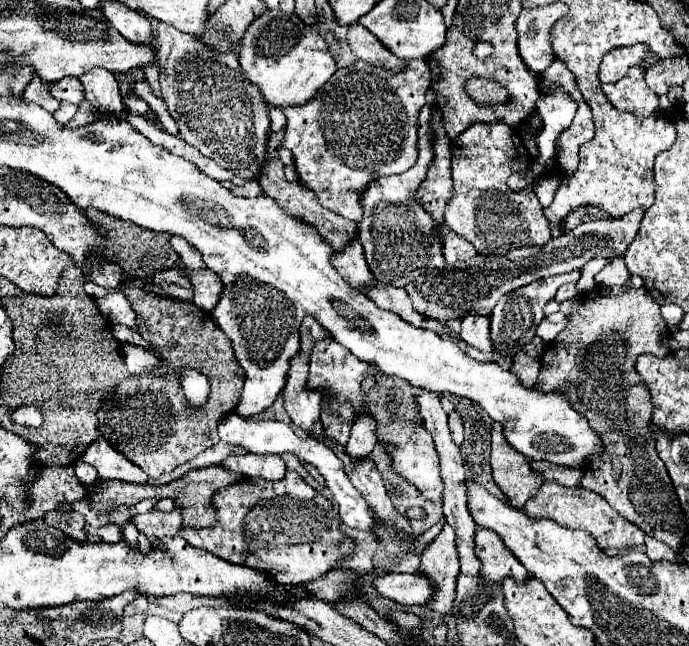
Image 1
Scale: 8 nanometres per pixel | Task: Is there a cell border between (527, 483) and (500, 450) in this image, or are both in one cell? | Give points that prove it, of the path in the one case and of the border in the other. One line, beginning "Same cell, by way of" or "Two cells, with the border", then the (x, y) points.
Same cell, by way of (525, 480)

